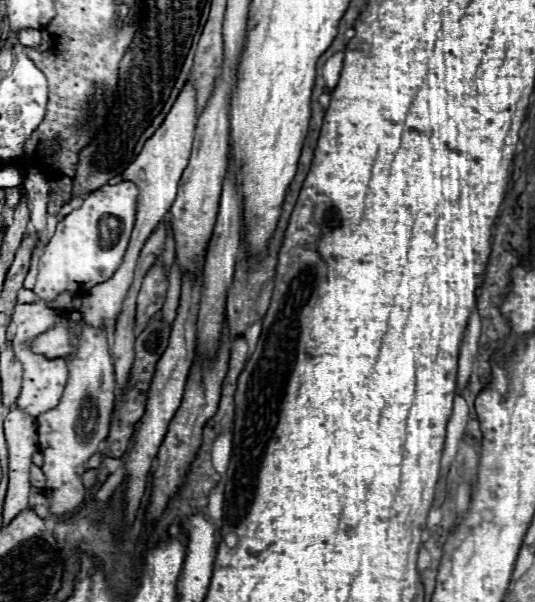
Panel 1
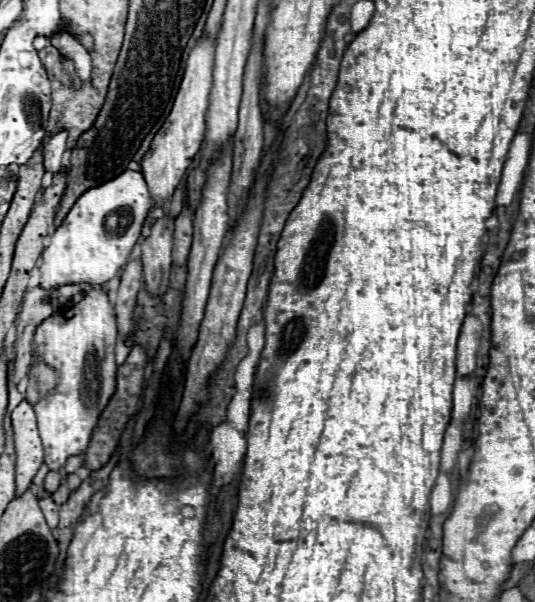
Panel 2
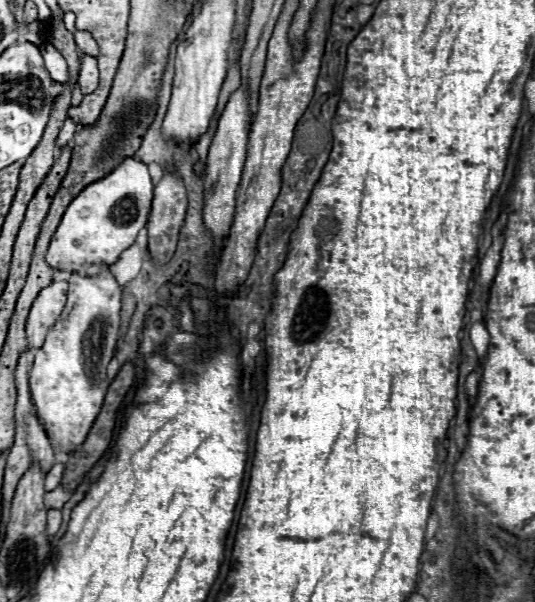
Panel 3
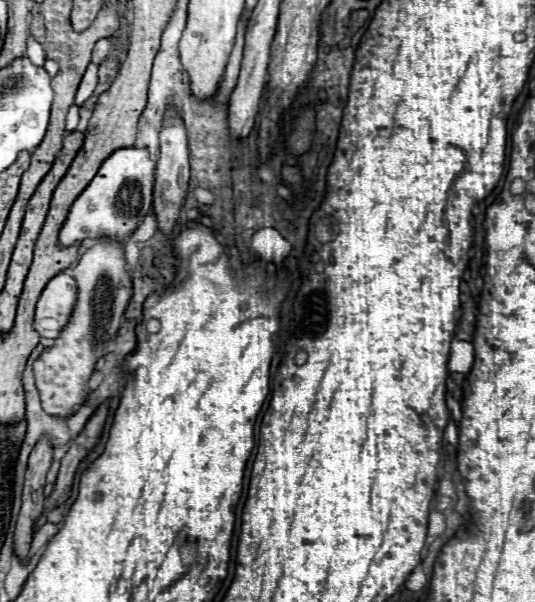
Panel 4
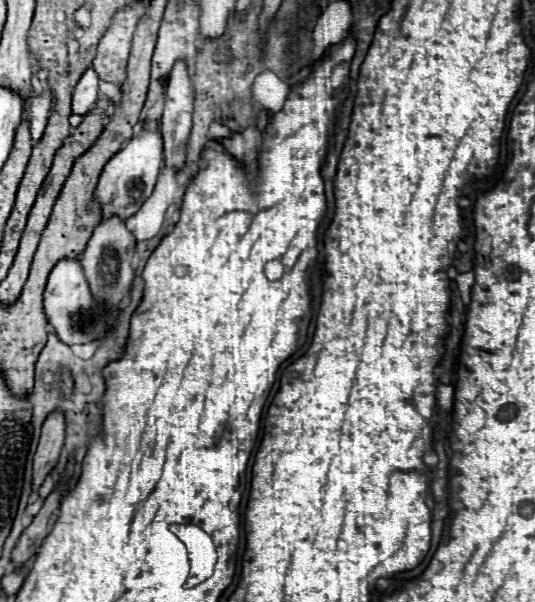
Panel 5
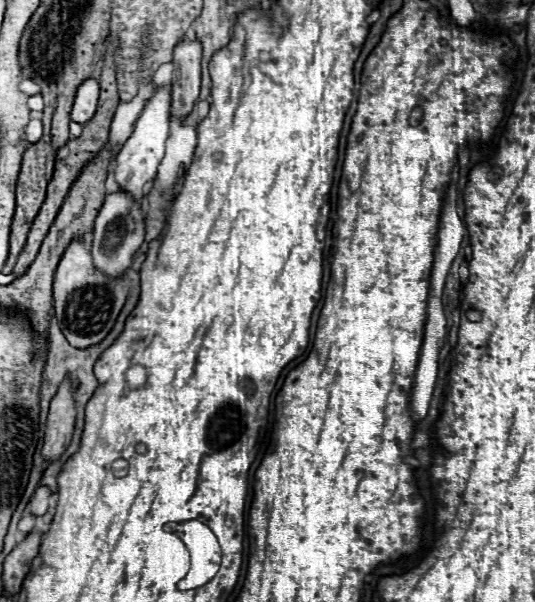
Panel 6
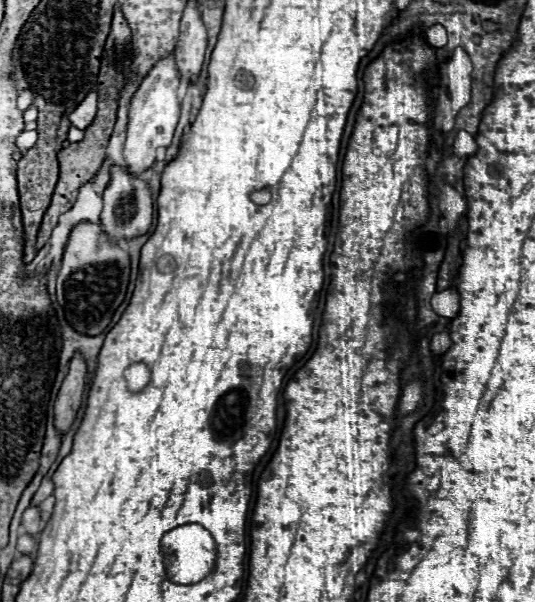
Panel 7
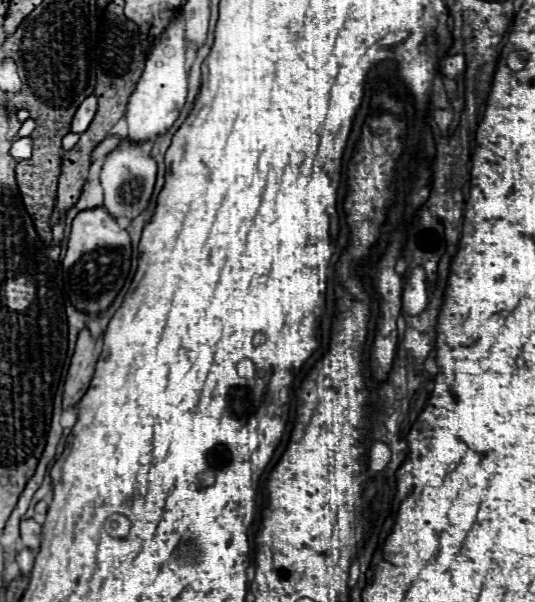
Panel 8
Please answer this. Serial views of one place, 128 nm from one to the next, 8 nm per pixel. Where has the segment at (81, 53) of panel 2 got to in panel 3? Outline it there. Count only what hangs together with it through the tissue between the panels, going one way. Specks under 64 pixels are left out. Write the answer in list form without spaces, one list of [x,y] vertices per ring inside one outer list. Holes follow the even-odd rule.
[[[82,56],[82,66],[80,66],[80,76],[78,76],[78,84],[82,94],[90,94],[98,88],[98,66],[96,66],[96,58],[92,56]]]

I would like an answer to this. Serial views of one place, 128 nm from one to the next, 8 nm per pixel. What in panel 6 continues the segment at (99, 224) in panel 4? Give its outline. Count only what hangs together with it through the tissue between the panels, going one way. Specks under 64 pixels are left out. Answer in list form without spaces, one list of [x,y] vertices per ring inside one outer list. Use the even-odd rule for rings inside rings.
[[[160,86],[154,90],[154,94],[146,100],[146,106],[140,114],[140,118],[134,124],[134,132],[124,142],[122,150],[118,152],[116,160],[116,182],[122,190],[130,192],[136,200],[144,196],[144,184],[154,180],[160,160],[164,158],[164,142],[170,136],[170,106],[172,106],[172,88]]]

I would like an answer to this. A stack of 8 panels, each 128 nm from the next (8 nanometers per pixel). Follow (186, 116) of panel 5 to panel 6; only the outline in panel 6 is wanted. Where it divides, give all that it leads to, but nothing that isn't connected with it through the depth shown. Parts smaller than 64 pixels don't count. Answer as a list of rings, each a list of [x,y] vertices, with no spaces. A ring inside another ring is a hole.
[[[198,40],[178,42],[174,48],[172,76],[172,116],[188,116],[200,94],[202,44]]]

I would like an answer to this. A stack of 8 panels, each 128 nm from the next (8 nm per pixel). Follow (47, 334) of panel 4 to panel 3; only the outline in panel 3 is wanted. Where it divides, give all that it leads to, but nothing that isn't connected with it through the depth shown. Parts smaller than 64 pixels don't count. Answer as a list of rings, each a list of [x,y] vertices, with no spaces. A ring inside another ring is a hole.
[[[54,280],[50,286],[42,288],[26,320],[28,348],[40,348],[44,344],[46,332],[56,324],[58,316],[62,314],[62,308],[66,304],[66,294],[68,294],[66,280]]]

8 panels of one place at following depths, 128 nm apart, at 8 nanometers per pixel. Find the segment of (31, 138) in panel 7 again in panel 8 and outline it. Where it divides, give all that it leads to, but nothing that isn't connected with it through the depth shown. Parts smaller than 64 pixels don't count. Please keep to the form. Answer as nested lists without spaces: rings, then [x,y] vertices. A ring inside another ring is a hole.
[[[20,138],[12,144],[12,150],[10,150],[12,158],[16,160],[28,160],[30,154],[32,154],[32,140],[30,138]]]

